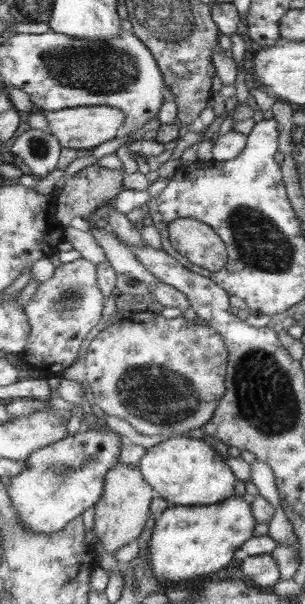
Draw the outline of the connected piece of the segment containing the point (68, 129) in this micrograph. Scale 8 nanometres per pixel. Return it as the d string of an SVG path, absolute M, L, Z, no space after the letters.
M80 106L70 109L45 111L46 120L48 120L48 131L52 136L58 138L64 148L75 148L90 152L98 145L105 144L106 141L112 141L118 134L118 128L126 122L126 114L118 108L112 106Z

